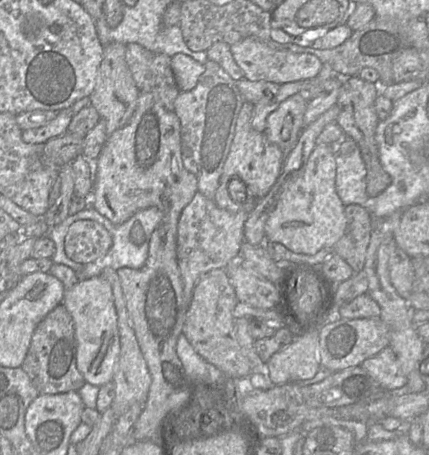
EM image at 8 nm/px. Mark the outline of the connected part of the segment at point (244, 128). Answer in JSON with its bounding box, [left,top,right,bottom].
[222,101,284,202]

